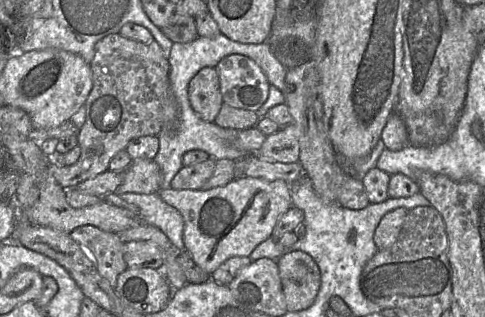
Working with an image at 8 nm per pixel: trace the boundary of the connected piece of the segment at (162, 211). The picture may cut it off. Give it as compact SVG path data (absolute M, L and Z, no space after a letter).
M126 192L118 196L125 202L138 206L140 217L144 223L159 228L180 251L185 249L183 217L158 193L135 194Z

